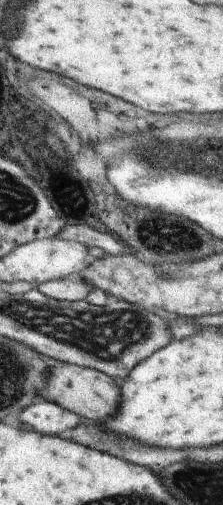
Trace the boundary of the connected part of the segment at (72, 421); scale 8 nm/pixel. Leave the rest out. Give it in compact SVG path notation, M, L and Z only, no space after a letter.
M40 399L29 407L23 407L17 421L39 435L60 436L62 432L76 427L82 419L75 413L61 409L53 401Z

